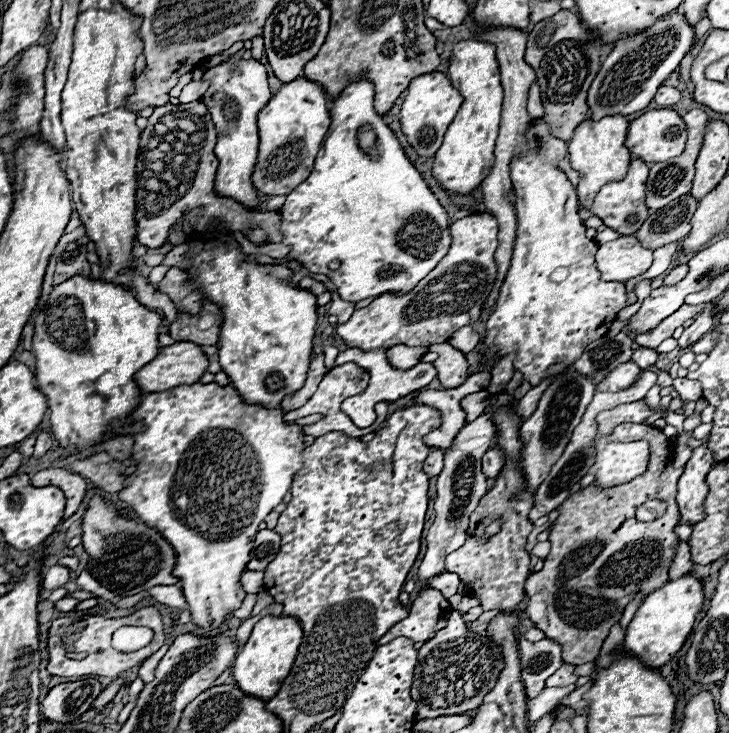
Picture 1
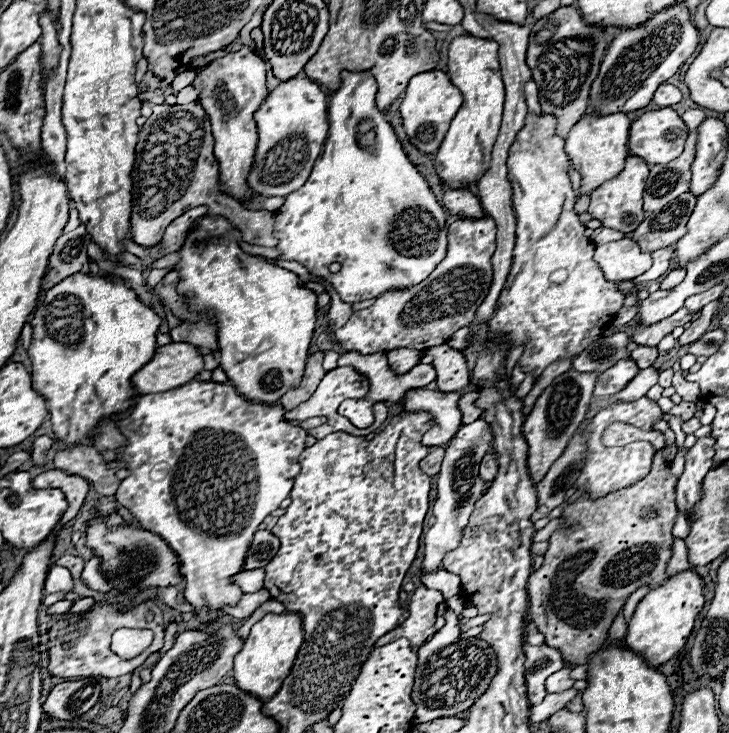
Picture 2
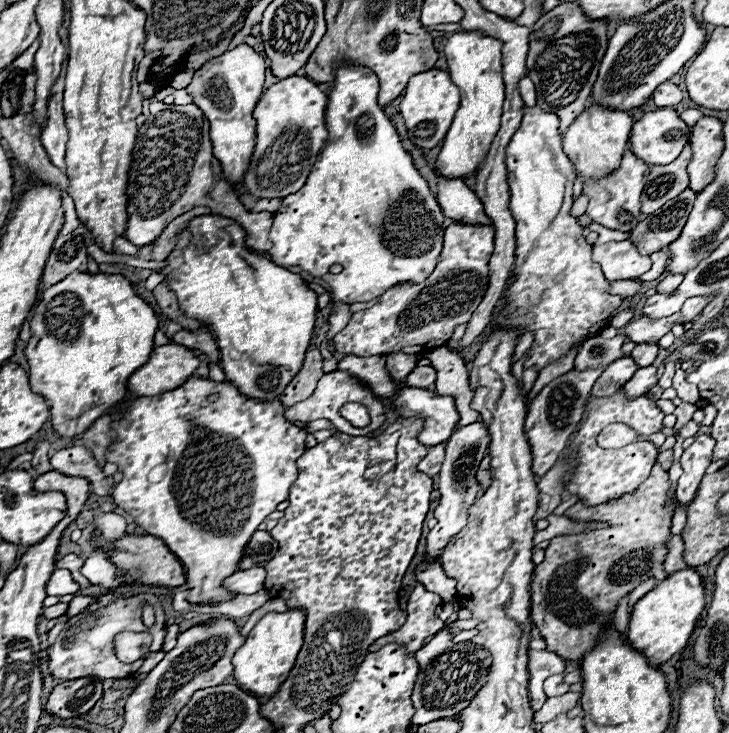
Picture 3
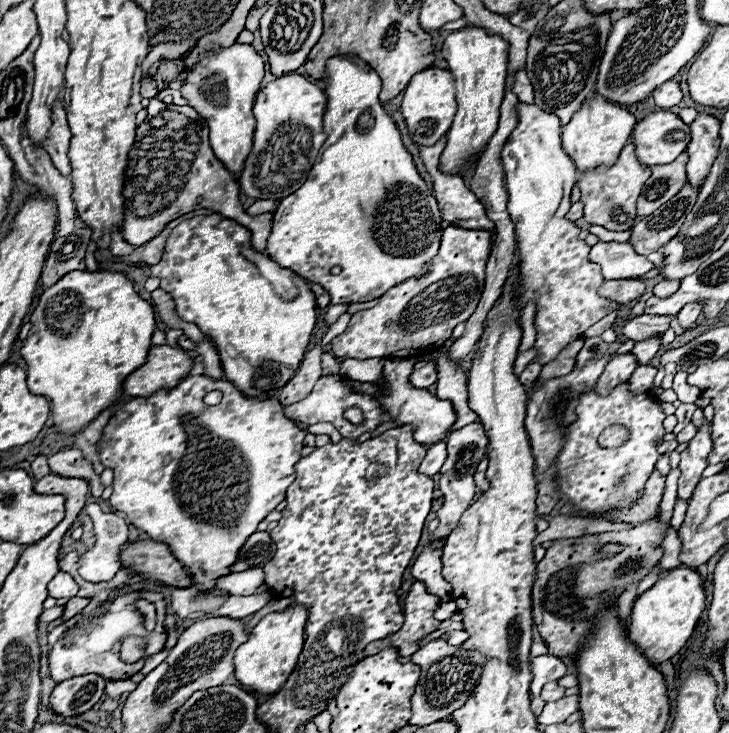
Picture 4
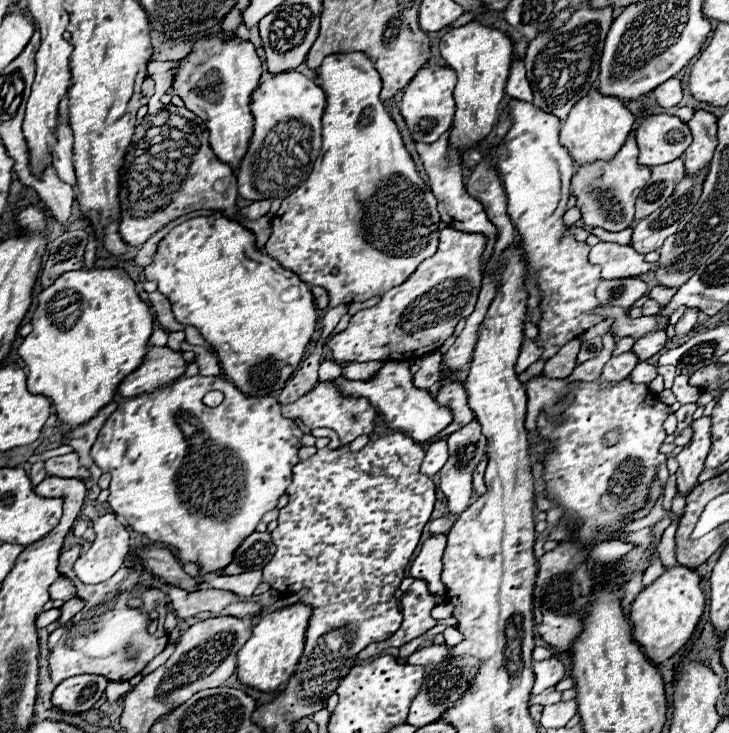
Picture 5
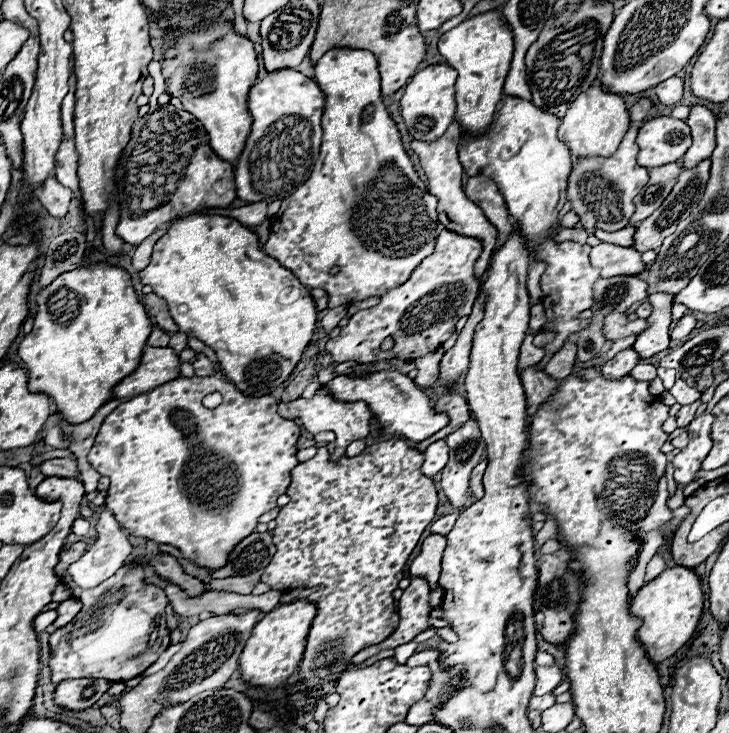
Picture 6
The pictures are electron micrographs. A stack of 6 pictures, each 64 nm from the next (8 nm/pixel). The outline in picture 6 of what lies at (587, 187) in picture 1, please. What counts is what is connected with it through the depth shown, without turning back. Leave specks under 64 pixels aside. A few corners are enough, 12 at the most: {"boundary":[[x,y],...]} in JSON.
{"boundary":[[594,84],[558,128],[574,158],[616,152],[628,110]]}

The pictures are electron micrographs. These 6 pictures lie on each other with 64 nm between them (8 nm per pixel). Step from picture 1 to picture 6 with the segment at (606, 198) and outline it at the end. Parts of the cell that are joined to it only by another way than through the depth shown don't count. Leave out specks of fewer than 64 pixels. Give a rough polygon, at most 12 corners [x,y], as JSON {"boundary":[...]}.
{"boundary":[[640,98],[620,148],[578,158],[568,200],[584,230],[620,230],[648,182],[636,134],[652,108]]}

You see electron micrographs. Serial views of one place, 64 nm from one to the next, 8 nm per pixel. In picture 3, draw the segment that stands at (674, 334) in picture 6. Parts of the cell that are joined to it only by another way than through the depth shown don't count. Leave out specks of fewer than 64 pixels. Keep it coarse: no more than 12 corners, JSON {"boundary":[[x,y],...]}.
{"boundary":[[696,296],[684,302],[680,314],[686,322],[702,312],[708,296]]}

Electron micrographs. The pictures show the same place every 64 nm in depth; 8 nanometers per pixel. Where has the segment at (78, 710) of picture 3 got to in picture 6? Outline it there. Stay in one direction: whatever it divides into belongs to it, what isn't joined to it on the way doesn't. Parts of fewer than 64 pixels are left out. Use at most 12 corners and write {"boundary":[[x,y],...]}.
{"boundary":[[94,678],[64,680],[56,704],[86,710],[112,686]]}

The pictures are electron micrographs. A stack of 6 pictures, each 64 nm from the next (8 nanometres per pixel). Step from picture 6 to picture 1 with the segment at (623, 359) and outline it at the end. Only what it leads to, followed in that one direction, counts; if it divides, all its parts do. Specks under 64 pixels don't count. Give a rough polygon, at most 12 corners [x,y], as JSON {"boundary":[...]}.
{"boundary":[[634,362],[616,366],[598,392],[618,392],[634,384],[640,368]]}

